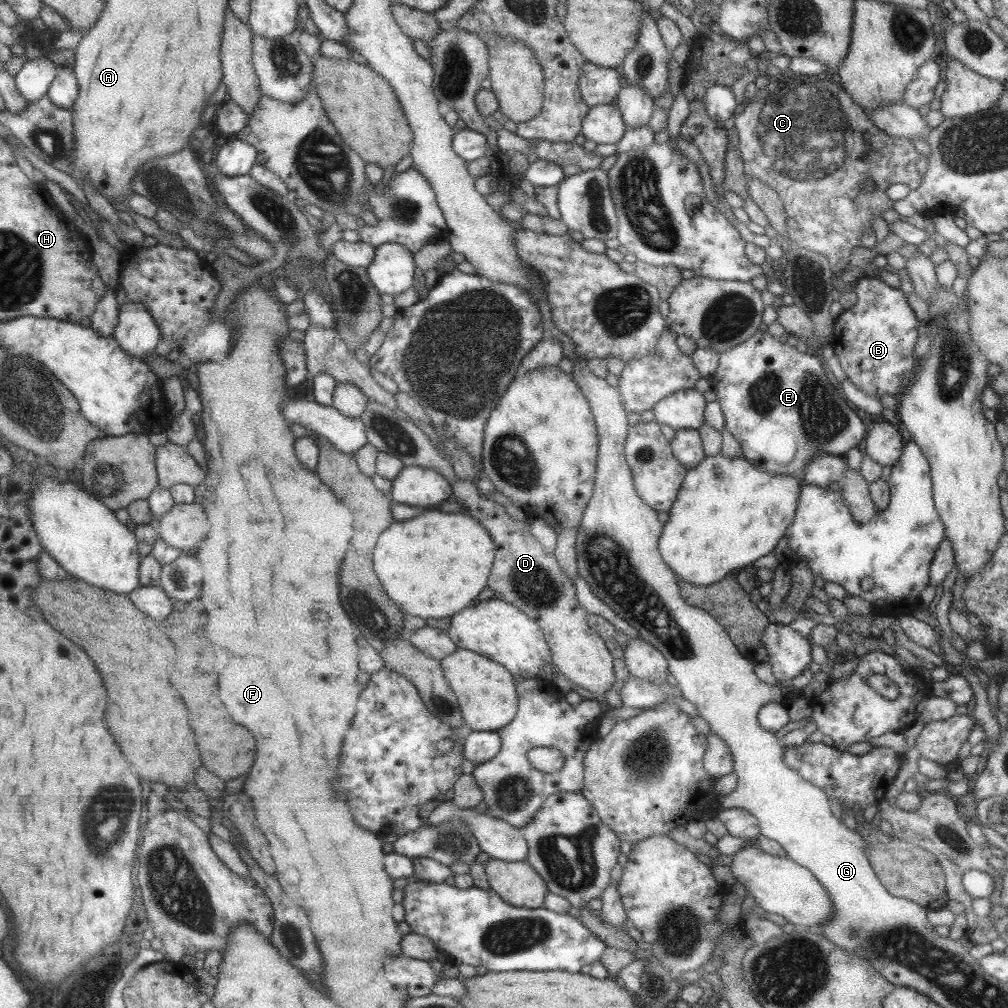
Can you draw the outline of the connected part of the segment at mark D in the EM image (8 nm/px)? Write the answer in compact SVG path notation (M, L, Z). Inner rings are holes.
M457 480L453 486L454 499L477 520L495 542L495 559L488 587L496 592L497 599L504 600L522 610L542 630L552 652L555 669L570 682L586 688L604 702L603 695L616 681L614 658L605 640L588 625L588 612L580 606L574 582L560 568L554 553L546 552L532 536L527 521L518 521L506 513L506 509L490 499L482 498L477 482Z

